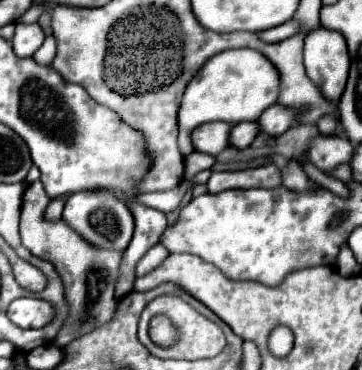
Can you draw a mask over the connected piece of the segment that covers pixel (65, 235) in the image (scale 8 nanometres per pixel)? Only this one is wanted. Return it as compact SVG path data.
M40 180L30 184L24 190L22 196L22 214L20 214L20 236L22 244L38 258L50 260L66 290L66 300L70 304L70 318L58 332L54 344L58 348L66 346L68 342L92 332L94 328L106 324L112 320L116 308L110 308L110 298L114 298L114 284L118 280L118 270L122 262L122 252L112 252L106 248L92 248L92 244L86 244L86 240L74 232L74 228L68 228L68 224L60 220L46 220L44 210L50 204L48 194L44 192L44 186Z

